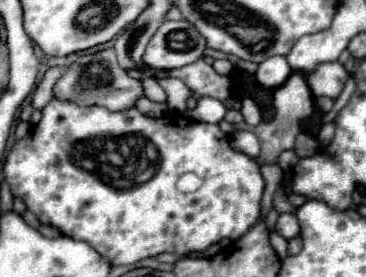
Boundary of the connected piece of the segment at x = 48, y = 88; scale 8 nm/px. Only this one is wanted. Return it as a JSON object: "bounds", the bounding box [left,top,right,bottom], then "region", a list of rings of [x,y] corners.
{"bounds":[32,68,64,110],"region":[[[48,68],[48,72],[44,74],[42,82],[38,84],[38,88],[34,90],[34,96],[32,96],[32,106],[36,110],[42,110],[54,98],[52,88],[54,88],[56,80],[60,78],[60,74],[64,74],[64,68]]]}

